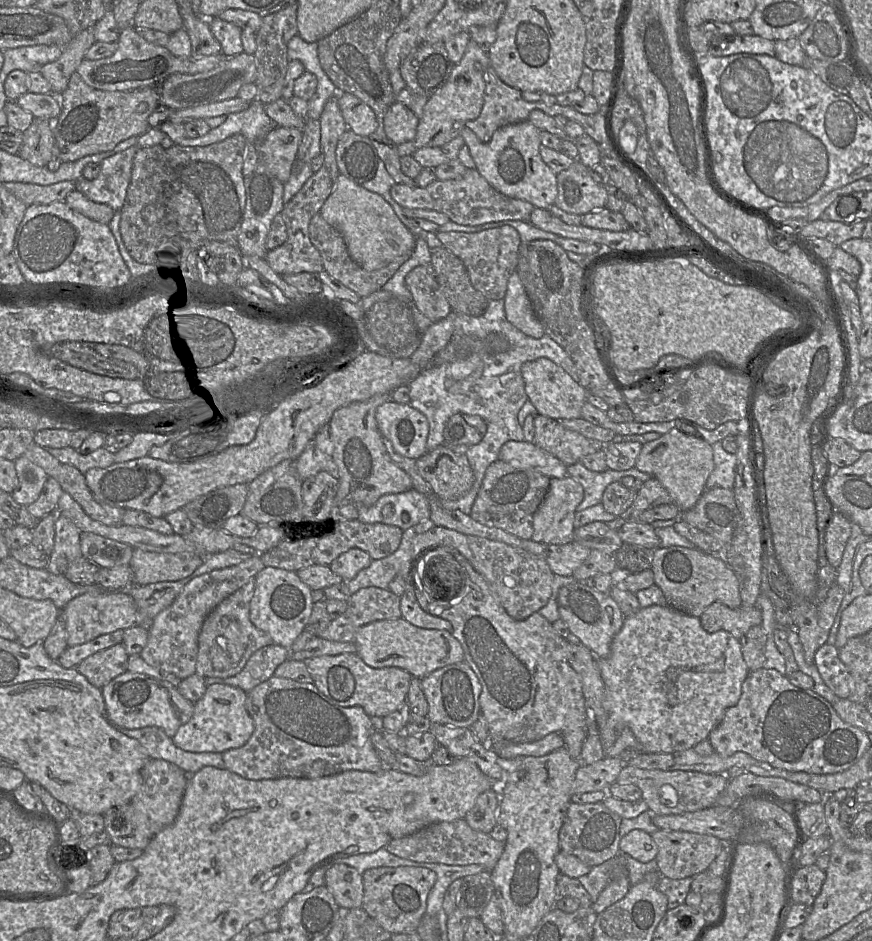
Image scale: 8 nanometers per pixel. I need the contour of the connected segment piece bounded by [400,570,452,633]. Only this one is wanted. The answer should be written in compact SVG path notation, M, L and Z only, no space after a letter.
M411 570L409 573L407 589L400 597L401 618L411 625L421 629L444 630L449 633L452 625L444 619L432 616L422 610L414 594L414 586L411 582Z

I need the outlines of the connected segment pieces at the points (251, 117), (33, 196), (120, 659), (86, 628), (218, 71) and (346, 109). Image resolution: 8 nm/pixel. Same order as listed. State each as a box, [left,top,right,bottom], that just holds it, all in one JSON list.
[[179,100,276,146],[2,181,76,206],[76,643,128,689],[61,591,145,647],[158,52,256,109],[337,92,377,137]]

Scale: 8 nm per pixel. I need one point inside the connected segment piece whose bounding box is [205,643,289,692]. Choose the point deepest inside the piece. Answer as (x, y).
(261, 665)

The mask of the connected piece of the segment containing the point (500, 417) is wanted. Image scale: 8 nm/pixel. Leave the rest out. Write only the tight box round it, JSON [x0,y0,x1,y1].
[409,300,579,484]

